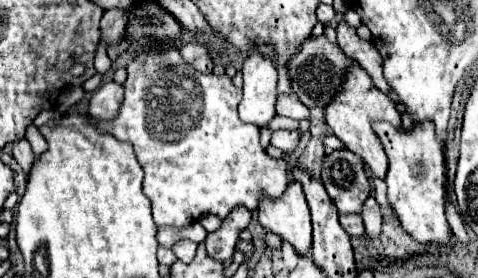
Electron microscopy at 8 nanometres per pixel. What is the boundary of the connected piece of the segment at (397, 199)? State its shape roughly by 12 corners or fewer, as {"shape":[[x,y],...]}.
{"shape":[[373,124],[387,200],[417,242],[451,246],[433,124]]}

